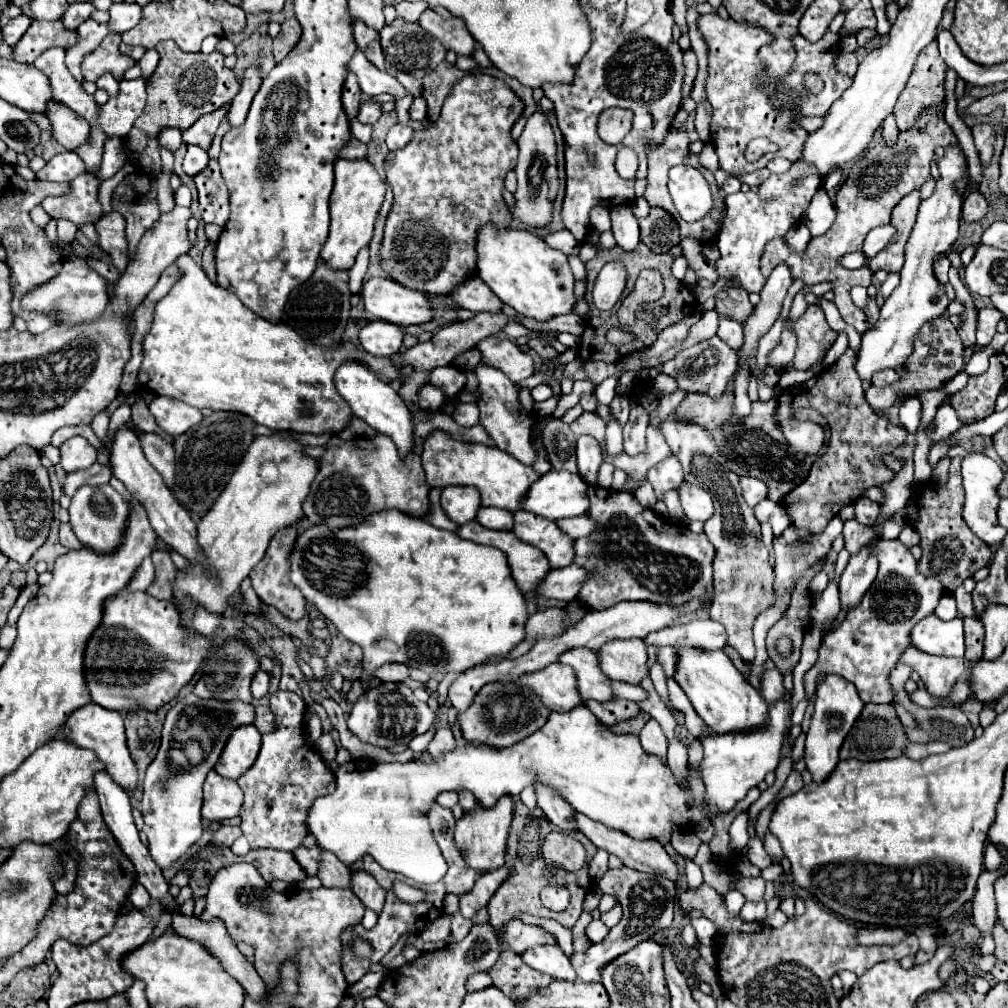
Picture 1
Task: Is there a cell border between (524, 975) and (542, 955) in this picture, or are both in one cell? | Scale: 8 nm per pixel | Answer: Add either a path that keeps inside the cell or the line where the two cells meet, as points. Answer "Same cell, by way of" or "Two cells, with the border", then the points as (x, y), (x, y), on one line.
Two cells, with the border (520, 953), (523, 962), (527, 966), (545, 973), (554, 979)

